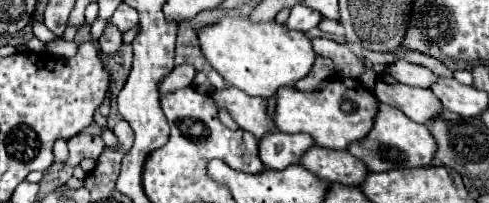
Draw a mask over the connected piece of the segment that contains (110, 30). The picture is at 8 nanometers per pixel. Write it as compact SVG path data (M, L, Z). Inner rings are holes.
M107 24L105 26L105 30L103 30L103 36L99 38L99 46L101 46L101 52L105 52L105 54L113 54L113 52L117 52L119 50L119 46L121 46L121 30L117 28L117 26L111 26L111 24Z

